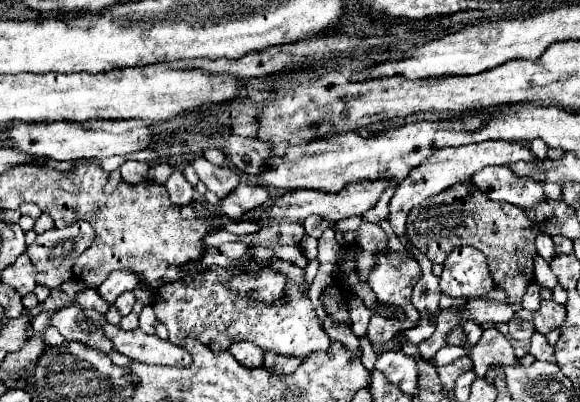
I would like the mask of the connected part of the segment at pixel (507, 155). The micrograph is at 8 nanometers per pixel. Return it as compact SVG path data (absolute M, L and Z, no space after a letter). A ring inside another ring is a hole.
M488 141L488 143L474 143L474 145L462 145L462 147L442 147L436 153L432 153L424 163L414 167L408 177L396 185L394 197L390 199L390 213L388 223L392 231L398 237L406 237L406 217L412 207L426 201L430 195L438 195L440 191L456 185L456 183L468 183L470 177L480 171L486 165L508 165L514 161L534 161L530 149L526 149L520 143L508 143L508 141Z

